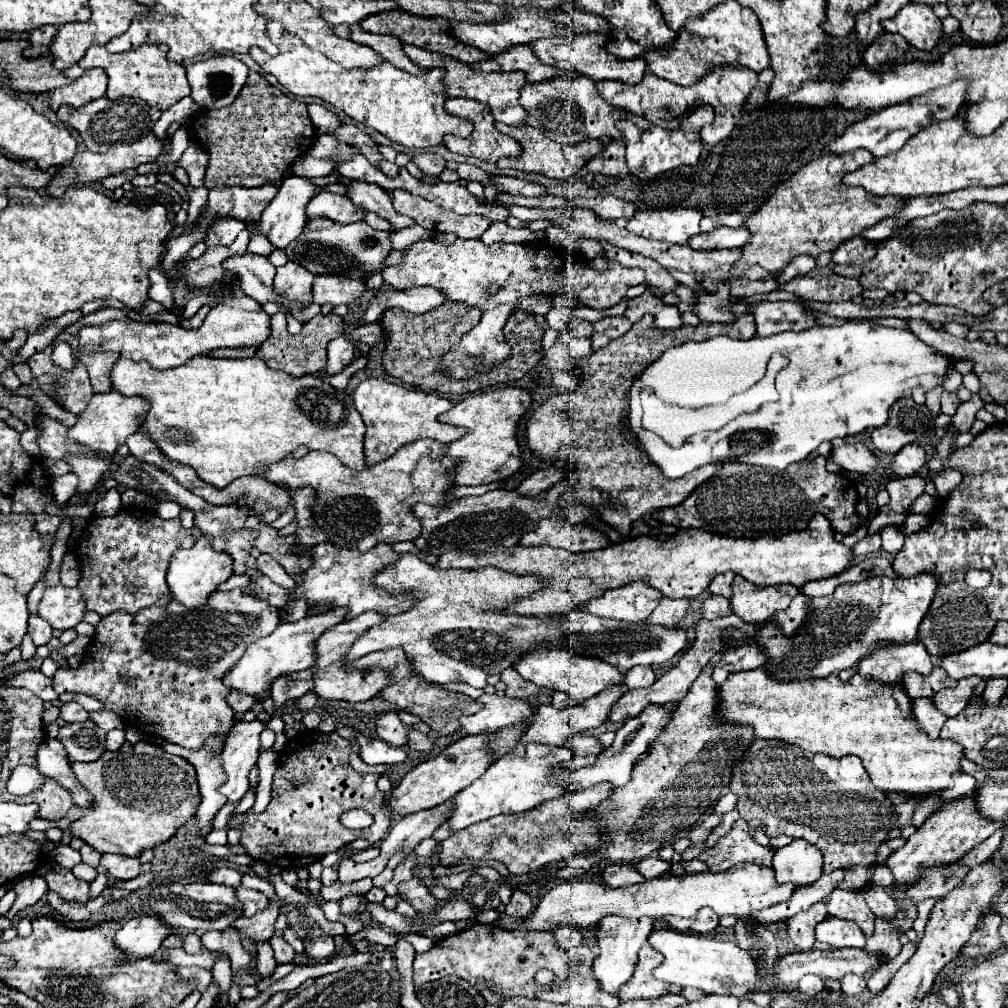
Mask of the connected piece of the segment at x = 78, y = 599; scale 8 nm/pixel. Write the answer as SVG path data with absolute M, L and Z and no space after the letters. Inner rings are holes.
M57 584L53 588L45 588L43 598L37 606L37 614L47 620L53 628L67 630L75 628L85 614L85 604L79 588L67 588Z

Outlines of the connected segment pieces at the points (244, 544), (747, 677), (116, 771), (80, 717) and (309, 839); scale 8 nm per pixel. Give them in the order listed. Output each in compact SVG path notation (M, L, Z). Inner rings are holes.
M241 528L233 530L221 538L215 538L215 548L227 552L233 558L233 572L235 574L245 574L245 560L249 556L249 550L253 546L257 532L251 528Z
M757 668L757 670L749 670L749 672L733 672L729 674L729 678L723 682L723 686L719 688L717 692L717 706L715 706L715 724L739 724L739 726L749 726L755 734L757 740L779 740L779 742L787 742L787 744L795 744L799 746L801 750L807 750L807 752L821 752L821 754L827 754L831 758L841 758L841 756L847 756L847 754L855 754L863 760L863 766L869 774L869 780L881 788L881 790L887 790L887 792L905 792L905 794L927 794L927 792L937 792L937 790L945 790L945 788L951 788L953 782L951 782L951 774L953 772L959 772L961 766L959 766L959 758L963 756L963 748L959 744L955 744L953 740L931 740L929 736L925 736L919 728L915 728L915 722L911 718L911 698L907 696L907 692L903 688L891 688L887 684L877 684L873 680L867 680L859 674L855 674L851 680L843 682L837 674L835 676L825 676L825 678L815 678L815 680L771 680L771 676L767 676L767 670L765 668Z
M139 740L137 744L125 742L123 746L125 746L125 754L123 750L117 750L117 752L107 750L95 762L73 762L71 764L71 770L75 772L77 780L83 784L87 792L91 792L93 802L91 806L81 810L81 818L71 822L69 832L73 838L85 840L91 848L95 848L101 854L115 852L115 854L139 856L145 848L155 848L167 838L171 838L173 832L197 812L199 788L197 788L195 768L185 758L167 754L165 750L145 740Z
M67 702L61 706L61 718L65 722L87 722L89 712L79 702Z
M299 732L295 738L291 738L279 758L277 764L277 772L273 776L273 800L269 802L267 810L263 814L253 814L253 812L245 812L245 814L237 814L229 820L231 826L241 826L243 828L243 836L241 836L241 846L247 850L247 854L257 860L257 862L267 862L273 866L281 866L285 870L295 870L295 868L303 868L309 866L313 862L317 862L319 858L323 858L325 854L339 850L341 846L357 840L357 838L365 838L369 840L369 844L377 844L379 840L383 840L383 836L387 834L389 826L391 826L391 810L385 806L385 794L377 790L377 780L379 774L359 774L351 768L349 764L349 752L351 752L351 742L341 738L339 734L331 732L331 734L307 734L307 732ZM293 778L299 778L301 784L299 788L291 786ZM353 808L361 808L365 812L369 812L373 816L373 824L371 828L365 830L349 830L341 824L341 814Z

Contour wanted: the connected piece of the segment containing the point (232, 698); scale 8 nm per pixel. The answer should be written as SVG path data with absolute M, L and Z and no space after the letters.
M232 690L229 696L227 696L227 704L229 704L233 710L237 710L237 712L247 712L253 702L257 702L257 698L253 698L253 696L243 696L243 694L239 694L237 690Z

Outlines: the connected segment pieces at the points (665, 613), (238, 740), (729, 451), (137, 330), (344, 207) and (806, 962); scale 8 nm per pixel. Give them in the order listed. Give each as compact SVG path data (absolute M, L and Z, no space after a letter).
M661 598L655 612L647 618L647 624L659 624L663 628L675 628L683 620L683 614L687 612L689 604L691 604L689 600Z
M237 722L221 752L221 766L227 776L225 784L219 786L219 794L227 796L229 804L239 802L249 790L249 770L255 766L259 756L259 734L265 730L265 722Z
M845 322L843 326L811 326L803 332L781 332L777 338L777 352L785 352L789 358L787 368L777 372L777 390L779 400L775 404L761 406L755 414L745 414L735 418L719 432L711 432L707 436L691 436L679 448L669 448L659 440L643 440L637 438L637 450L645 452L651 464L667 478L675 480L699 466L705 464L721 464L721 462L743 462L753 466L769 466L777 470L785 470L793 462L805 460L821 442L831 442L835 438L845 438L851 434L859 434L867 428L883 426L887 422L889 406L901 398L911 396L915 386L923 386L925 392L941 384L941 376L949 368L949 360L935 352L931 346L923 344L913 332L885 328L871 322Z
M231 296L217 304L201 324L201 328L185 330L179 324L167 322L109 322L103 326L83 326L79 332L79 362L87 368L93 392L107 392L109 372L115 360L129 358L133 362L149 362L153 368L173 368L187 364L193 356L207 354L215 348L245 348L259 346L271 334L269 316L263 312L261 304L249 296Z
M321 190L311 200L311 204L307 204L305 212L307 212L307 220L327 218L327 220L333 220L339 224L363 220L363 214L365 214L365 210L355 208L347 196L339 196L339 194L327 192L327 190Z
M839 948L839 950L811 950L811 952L793 952L783 956L777 964L775 964L775 972L777 972L777 986L781 988L789 988L793 990L797 986L797 982L801 980L801 976L805 974L817 974L819 978L835 978L841 980L845 974L857 974L863 976L867 970L877 968L877 956L865 954L859 948Z

